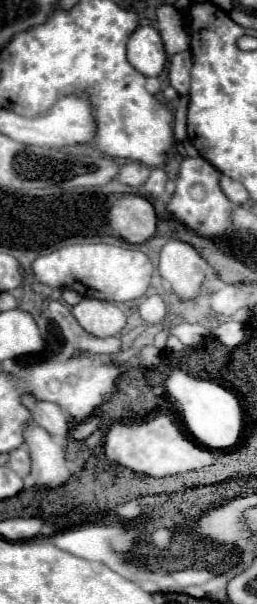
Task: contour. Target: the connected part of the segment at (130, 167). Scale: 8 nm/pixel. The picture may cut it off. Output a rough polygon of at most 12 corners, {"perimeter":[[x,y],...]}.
{"perimeter":[[125,163],[117,179],[139,187],[147,181],[149,169],[141,163]]}

